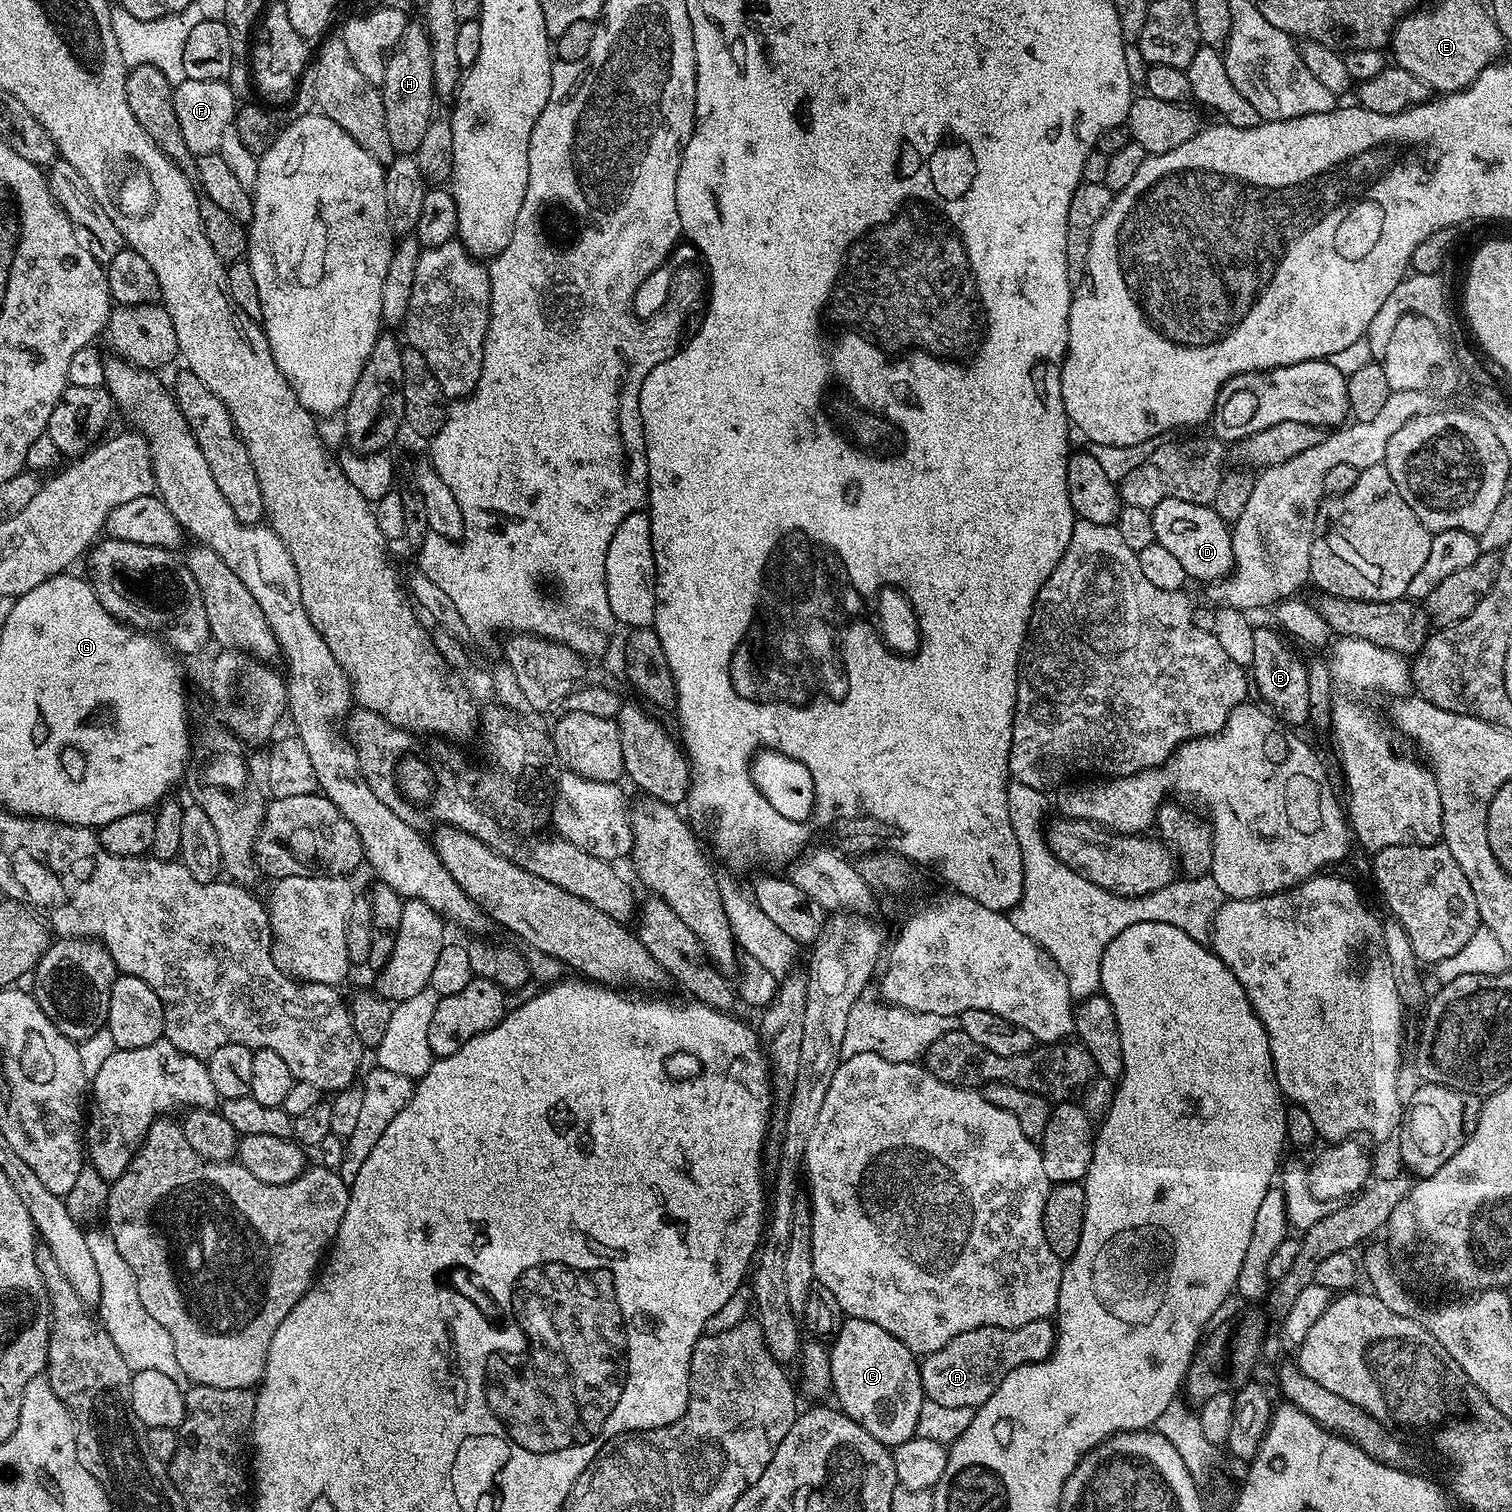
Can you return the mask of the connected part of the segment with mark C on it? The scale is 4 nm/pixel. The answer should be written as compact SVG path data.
M862 1318L845 1319L831 1341L830 1351L832 1390L840 1411L889 1449L895 1450L902 1442L912 1439L926 1399L920 1364L914 1353L898 1342L894 1334L886 1334L882 1326L874 1326L874 1322Z

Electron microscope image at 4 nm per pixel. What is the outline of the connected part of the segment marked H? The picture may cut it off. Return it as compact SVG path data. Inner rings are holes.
M410 22L403 32L399 45L388 57L386 74L383 75L380 89L390 144L397 155L413 155L426 134L426 127L434 118L432 108L434 102L436 103L432 47L427 29L421 23Z

